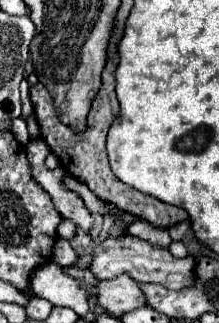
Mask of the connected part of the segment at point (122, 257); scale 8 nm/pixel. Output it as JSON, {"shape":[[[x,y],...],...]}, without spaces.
{"shape":[[[120,235],[120,237],[106,237],[94,249],[94,259],[90,263],[92,273],[98,279],[114,279],[122,273],[128,273],[132,279],[140,283],[158,283],[166,289],[184,289],[194,281],[194,259],[184,257],[178,259],[167,248],[161,248],[144,239],[136,239],[134,235]]]}

